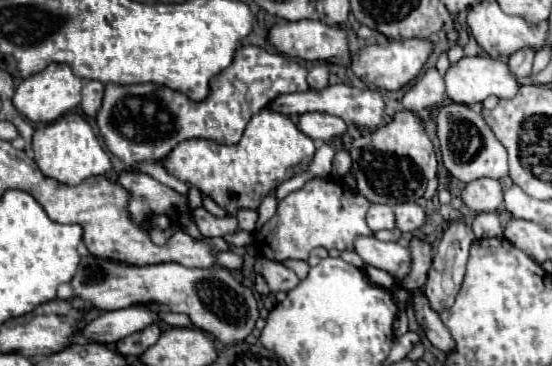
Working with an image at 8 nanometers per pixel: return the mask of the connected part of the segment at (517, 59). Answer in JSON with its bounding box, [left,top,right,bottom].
[508,48,536,78]

